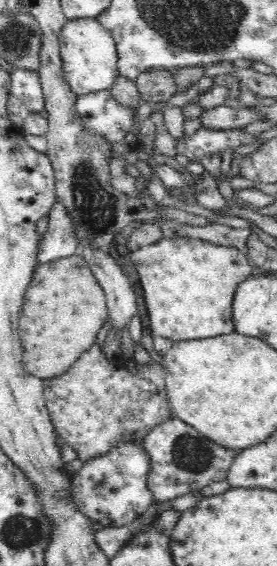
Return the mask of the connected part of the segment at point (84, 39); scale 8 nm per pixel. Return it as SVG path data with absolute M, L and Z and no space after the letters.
M94 17L67 19L60 31L60 51L64 77L77 95L111 89L118 73L116 42L111 33Z

